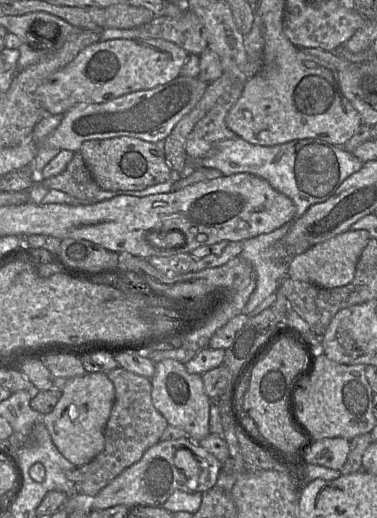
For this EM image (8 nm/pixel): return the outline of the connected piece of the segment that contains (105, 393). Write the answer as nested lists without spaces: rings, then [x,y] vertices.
[[[85,373],[67,378],[62,396],[53,411],[42,416],[42,422],[59,452],[76,467],[94,459],[105,447],[105,427],[115,402],[115,387],[106,373]]]

